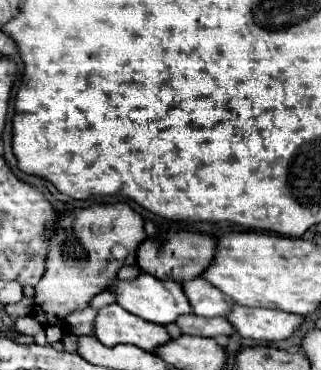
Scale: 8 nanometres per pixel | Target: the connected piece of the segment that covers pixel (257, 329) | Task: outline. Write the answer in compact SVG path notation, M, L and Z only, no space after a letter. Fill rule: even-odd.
M235 303L227 313L227 321L241 337L273 343L287 339L303 323L303 317L285 311L239 307Z

